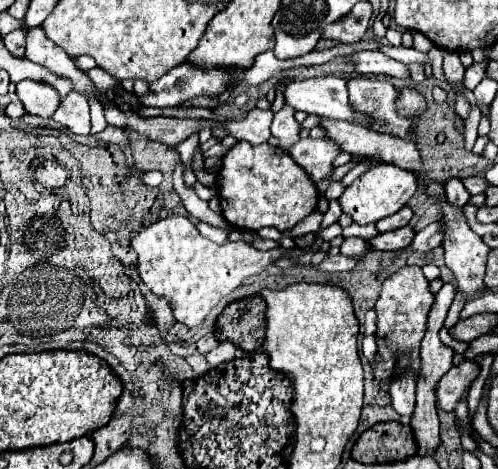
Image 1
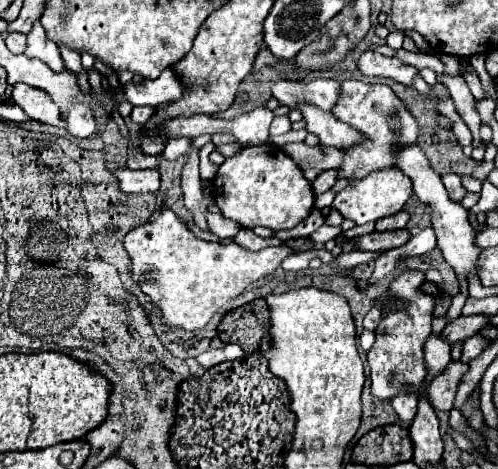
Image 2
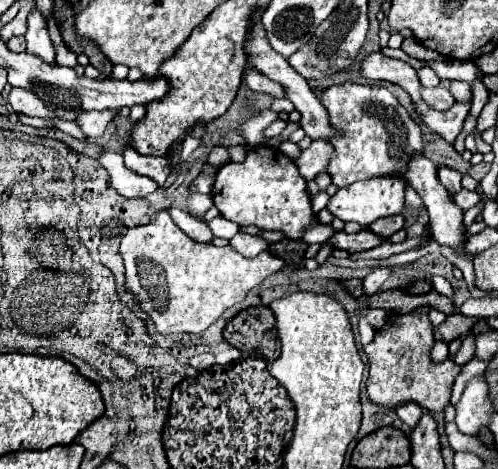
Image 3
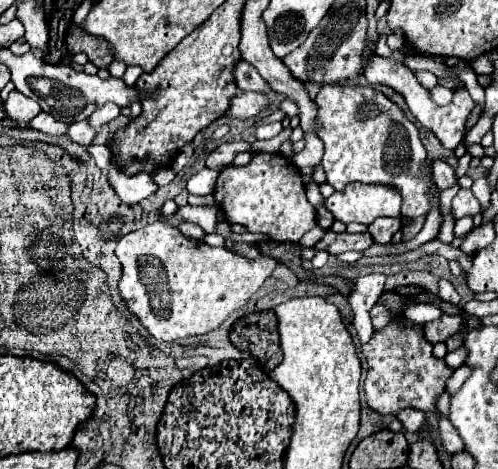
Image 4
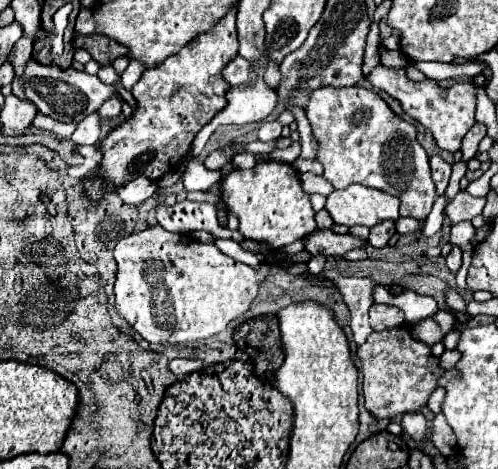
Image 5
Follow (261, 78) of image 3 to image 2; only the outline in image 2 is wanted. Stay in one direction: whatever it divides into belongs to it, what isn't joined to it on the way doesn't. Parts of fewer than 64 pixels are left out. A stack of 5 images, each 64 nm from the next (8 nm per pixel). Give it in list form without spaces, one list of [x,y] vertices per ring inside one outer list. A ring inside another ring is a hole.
[[[314,78],[310,82],[280,80],[276,82],[276,98],[292,110],[300,108],[300,104],[312,104],[324,112],[332,112],[336,100],[340,100],[340,82],[330,78]]]

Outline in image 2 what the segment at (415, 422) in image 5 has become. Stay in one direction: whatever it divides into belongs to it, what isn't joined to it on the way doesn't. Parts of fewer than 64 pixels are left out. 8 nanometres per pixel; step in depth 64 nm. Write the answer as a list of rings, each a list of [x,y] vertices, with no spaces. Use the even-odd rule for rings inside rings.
[[[400,392],[398,396],[392,398],[392,408],[400,416],[400,420],[412,422],[412,418],[416,414],[416,402],[418,402],[416,392]]]

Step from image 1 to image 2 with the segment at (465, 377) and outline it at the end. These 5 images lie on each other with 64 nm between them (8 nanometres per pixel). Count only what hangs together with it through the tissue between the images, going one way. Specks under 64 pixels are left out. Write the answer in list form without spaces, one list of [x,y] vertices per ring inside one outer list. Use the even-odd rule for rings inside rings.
[[[450,362],[448,368],[428,384],[428,398],[432,400],[432,406],[436,410],[452,410],[458,384],[462,382],[462,376],[468,372],[468,368],[470,366],[464,362]]]

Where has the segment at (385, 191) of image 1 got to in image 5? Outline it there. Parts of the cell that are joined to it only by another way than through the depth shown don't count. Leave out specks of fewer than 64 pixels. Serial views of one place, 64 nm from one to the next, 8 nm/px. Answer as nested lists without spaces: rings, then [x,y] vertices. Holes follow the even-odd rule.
[[[350,184],[344,190],[334,190],[326,198],[326,210],[336,224],[354,226],[362,224],[372,228],[380,220],[398,220],[400,200],[388,192],[368,188],[362,184]]]

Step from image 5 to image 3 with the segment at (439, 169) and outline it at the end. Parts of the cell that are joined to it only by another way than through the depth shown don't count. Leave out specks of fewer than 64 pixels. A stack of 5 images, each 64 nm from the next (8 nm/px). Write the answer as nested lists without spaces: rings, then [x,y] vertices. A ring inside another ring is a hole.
[[[440,168],[440,170],[438,170],[438,178],[440,178],[442,186],[444,186],[448,192],[460,192],[460,190],[462,190],[462,186],[460,186],[462,174],[460,174],[460,172],[456,172],[456,170]]]

